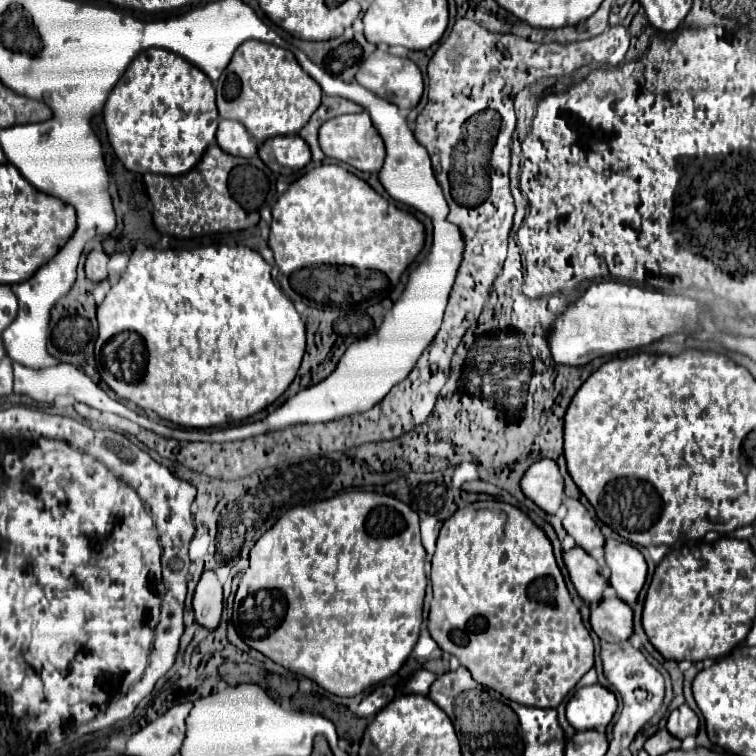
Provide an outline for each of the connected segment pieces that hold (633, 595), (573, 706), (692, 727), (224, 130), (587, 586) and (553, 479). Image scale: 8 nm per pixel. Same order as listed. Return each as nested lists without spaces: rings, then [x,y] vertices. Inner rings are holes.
[[[605,540],[605,562],[611,568],[609,584],[615,588],[617,596],[621,596],[621,600],[633,606],[647,578],[643,554],[627,542]]]
[[[593,684],[579,688],[565,706],[567,722],[575,730],[605,730],[617,710],[617,698],[607,688]]]
[[[687,704],[673,710],[667,720],[667,730],[673,736],[677,736],[679,740],[683,740],[687,736],[695,736],[697,728],[699,728],[699,718],[695,716],[695,712]]]
[[[221,120],[217,128],[217,144],[221,150],[241,156],[241,158],[251,158],[257,154],[257,144],[253,144],[251,136],[245,132],[243,124],[237,124],[235,120]]]
[[[579,546],[565,550],[563,562],[565,562],[565,568],[569,572],[569,578],[577,590],[577,594],[587,604],[595,606],[601,600],[603,590],[607,588],[607,580],[599,574],[601,572],[599,564]]]
[[[549,458],[531,464],[521,478],[521,492],[547,514],[555,514],[563,496],[563,476],[557,464]]]

